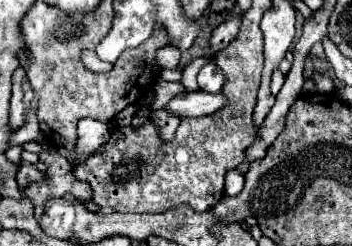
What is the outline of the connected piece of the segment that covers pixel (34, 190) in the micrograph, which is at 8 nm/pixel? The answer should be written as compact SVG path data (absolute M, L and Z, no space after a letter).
M44 143L44 153L39 154L39 160L46 163L46 179L40 183L30 183L24 193L26 197L34 203L34 215L36 221L44 215L44 203L54 197L64 197L70 193L78 201L90 201L92 199L92 189L88 183L78 181L72 173L72 165L60 155L60 153L50 153L48 151L50 143Z

